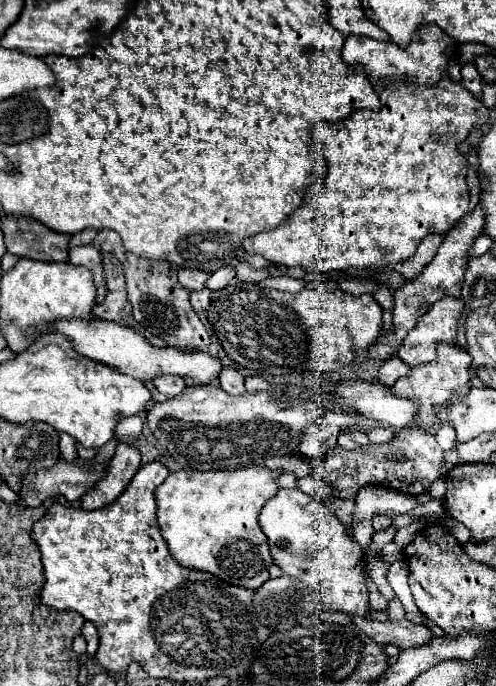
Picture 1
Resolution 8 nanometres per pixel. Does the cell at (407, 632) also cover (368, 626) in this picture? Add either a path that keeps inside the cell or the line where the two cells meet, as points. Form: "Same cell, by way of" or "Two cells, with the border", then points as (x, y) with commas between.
Same cell, by way of (383, 629), (371, 632)

